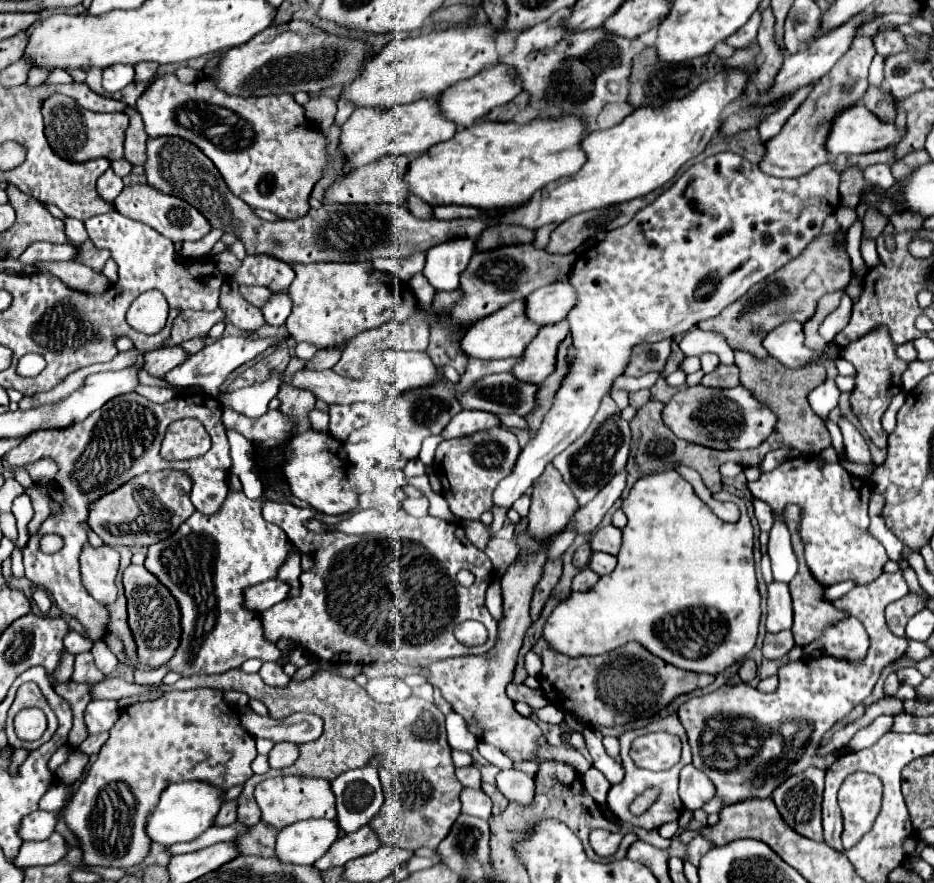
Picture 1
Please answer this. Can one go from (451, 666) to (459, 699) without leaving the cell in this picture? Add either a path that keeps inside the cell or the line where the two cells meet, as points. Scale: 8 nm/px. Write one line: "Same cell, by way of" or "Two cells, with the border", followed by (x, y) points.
Same cell, by way of (468, 690)

